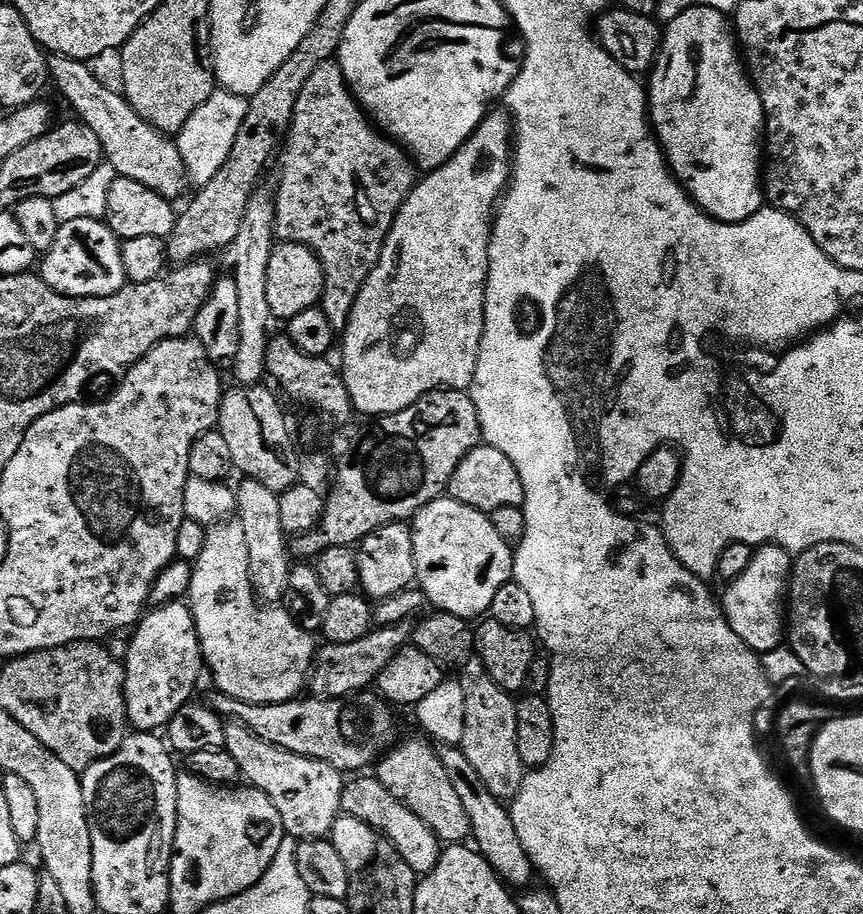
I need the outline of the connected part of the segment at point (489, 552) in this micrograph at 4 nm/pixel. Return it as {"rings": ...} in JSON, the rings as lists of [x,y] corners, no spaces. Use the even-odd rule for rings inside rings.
{"rings":[[[451,498],[430,501],[416,513],[410,527],[414,542],[416,580],[425,601],[433,609],[449,612],[469,622],[475,621],[475,616],[483,617],[491,609],[494,594],[498,594],[498,590],[502,590],[502,586],[512,580],[513,545],[502,542],[498,530],[494,530],[491,519],[485,513]]]}

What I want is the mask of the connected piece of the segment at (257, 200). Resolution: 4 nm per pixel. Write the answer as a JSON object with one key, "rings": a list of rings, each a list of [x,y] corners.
{"rings":[[[257,190],[250,198],[250,206],[246,206],[246,218],[242,218],[238,238],[234,238],[230,249],[232,260],[236,263],[234,275],[238,286],[238,346],[230,369],[236,375],[235,383],[240,386],[259,384],[266,376],[264,358],[270,339],[268,323],[274,320],[270,302],[266,302],[266,266],[270,264],[274,247],[275,226],[276,201],[269,193],[267,196],[264,190]]]}

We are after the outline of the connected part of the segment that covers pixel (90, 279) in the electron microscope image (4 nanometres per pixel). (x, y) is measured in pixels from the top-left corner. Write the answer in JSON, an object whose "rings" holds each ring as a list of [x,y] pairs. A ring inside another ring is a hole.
{"rings":[[[79,218],[66,221],[61,223],[50,250],[43,253],[38,264],[38,274],[46,286],[63,296],[109,296],[122,290],[126,283],[121,243],[120,237],[113,234],[103,219]]]}

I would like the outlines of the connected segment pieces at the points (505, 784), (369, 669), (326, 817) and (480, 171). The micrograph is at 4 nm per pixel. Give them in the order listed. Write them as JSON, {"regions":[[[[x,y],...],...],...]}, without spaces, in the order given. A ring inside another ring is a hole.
{"regions":[[[[479,658],[466,662],[466,666],[459,669],[458,679],[462,686],[462,694],[466,694],[466,730],[462,730],[462,742],[458,747],[464,751],[466,758],[474,765],[474,770],[478,770],[490,794],[494,794],[494,798],[499,800],[511,802],[515,800],[526,775],[522,758],[518,758],[518,718],[513,693],[502,690],[502,686],[498,686],[498,682],[490,678],[486,666]]],[[[411,623],[373,627],[366,638],[358,638],[358,642],[342,642],[341,644],[325,643],[316,653],[312,661],[312,670],[306,681],[307,687],[312,688],[311,695],[326,700],[343,700],[345,696],[355,696],[371,689],[376,683],[378,674],[390,666],[390,658],[398,654],[412,638]]],[[[235,722],[225,723],[223,749],[238,762],[241,777],[274,802],[274,810],[278,810],[278,818],[282,818],[282,826],[291,839],[322,840],[331,833],[336,817],[341,815],[345,773],[326,762],[290,754],[290,750],[262,742],[246,725]]],[[[489,111],[488,115],[470,134],[470,138],[463,146],[452,155],[442,166],[438,166],[433,172],[421,175],[412,187],[412,192],[406,198],[406,202],[398,210],[394,218],[394,226],[382,246],[382,254],[354,306],[350,310],[348,324],[342,329],[342,344],[344,340],[344,364],[342,363],[342,375],[344,385],[352,399],[353,409],[357,413],[365,412],[368,418],[389,416],[395,412],[401,412],[410,407],[418,398],[422,398],[427,392],[435,392],[442,388],[454,388],[457,390],[471,389],[474,382],[474,374],[478,366],[478,354],[482,346],[482,334],[484,333],[484,311],[486,310],[486,286],[488,285],[488,251],[490,250],[490,238],[492,237],[492,221],[496,215],[496,209],[510,187],[512,178],[512,154],[514,151],[514,129],[507,111]]]]}

